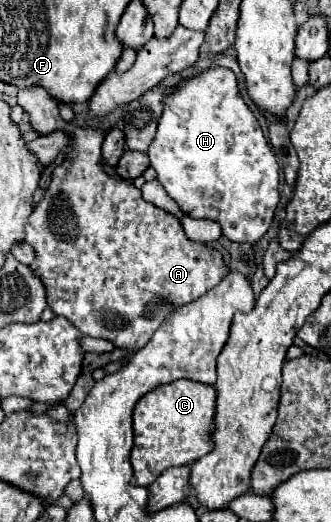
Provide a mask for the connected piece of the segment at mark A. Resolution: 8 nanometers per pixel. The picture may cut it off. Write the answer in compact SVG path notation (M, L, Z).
M39 86L31 90L19 90L17 98L19 106L29 114L31 128L37 134L47 136L61 130L71 136L63 164L53 170L53 178L43 200L35 206L25 224L25 242L35 250L35 260L29 268L43 282L51 310L57 316L67 318L73 326L79 328L81 334L109 340L117 348L139 350L149 342L151 334L163 324L171 310L201 298L207 290L217 286L229 272L229 266L223 262L221 252L213 246L189 240L181 228L179 218L145 202L141 198L141 190L135 188L129 180L113 178L101 168L101 144L105 130L77 130L77 126L63 122L57 102Z

